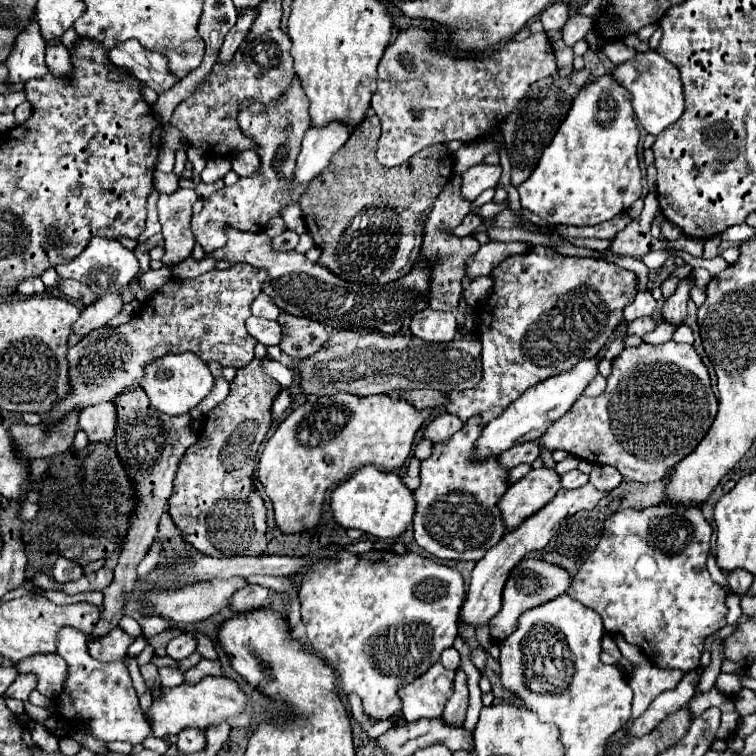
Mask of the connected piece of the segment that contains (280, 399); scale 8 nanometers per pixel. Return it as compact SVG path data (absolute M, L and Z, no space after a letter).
M282 390L273 403L272 414L274 416L283 414L288 409L290 403L290 393L286 390Z

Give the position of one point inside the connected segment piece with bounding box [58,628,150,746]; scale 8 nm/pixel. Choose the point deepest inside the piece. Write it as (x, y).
(101, 696)

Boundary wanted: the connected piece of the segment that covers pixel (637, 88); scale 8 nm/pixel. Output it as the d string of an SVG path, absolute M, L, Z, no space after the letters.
M642 52L636 54L632 60L620 64L614 70L616 80L632 94L632 106L638 122L648 134L658 136L664 128L674 124L682 112L684 112L684 94L682 94L682 82L678 68L662 58L658 52Z

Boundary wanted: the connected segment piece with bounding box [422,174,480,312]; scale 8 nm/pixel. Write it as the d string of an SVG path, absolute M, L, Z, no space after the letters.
M456 174L440 192L440 196L434 202L434 210L426 218L426 234L424 234L424 244L422 244L422 258L428 258L432 262L432 294L430 294L430 308L434 310L456 310L460 296L462 296L462 278L464 278L464 262L474 256L474 252L480 248L478 240L474 236L458 238L446 232L446 228L456 228L462 218L470 212L470 202L462 198L460 194L460 184L462 178Z

